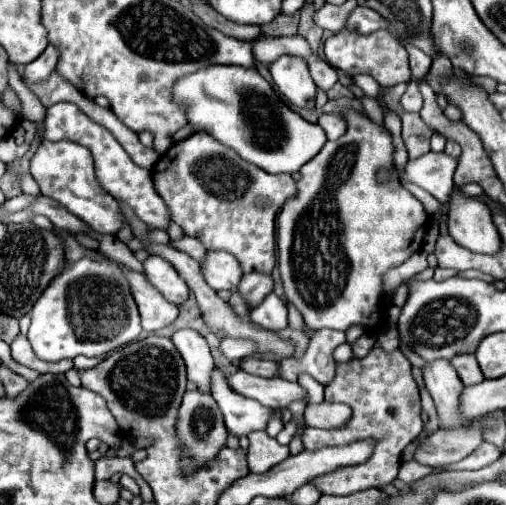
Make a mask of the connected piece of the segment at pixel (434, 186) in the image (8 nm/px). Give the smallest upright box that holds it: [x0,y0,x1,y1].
[377,153,457,203]

